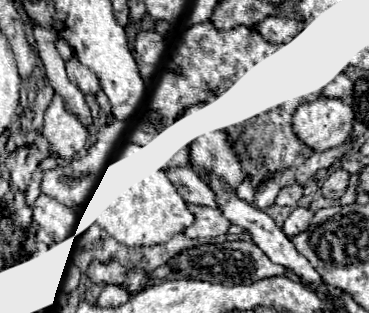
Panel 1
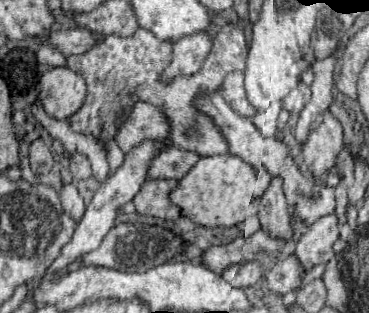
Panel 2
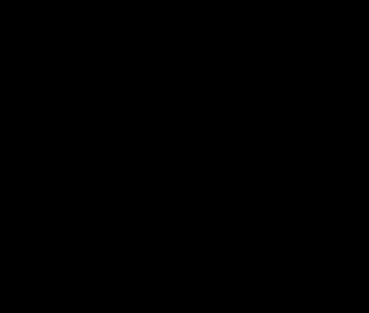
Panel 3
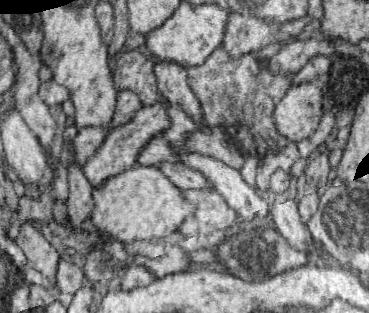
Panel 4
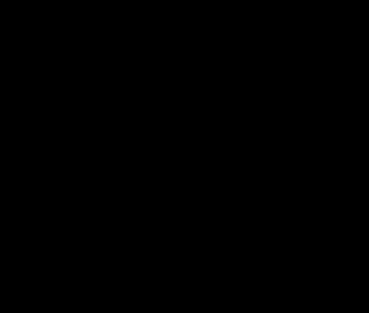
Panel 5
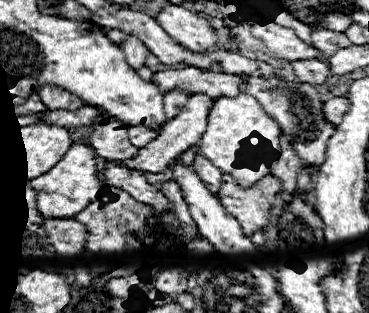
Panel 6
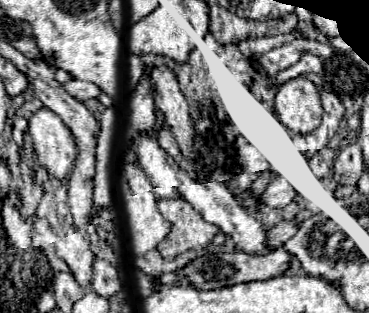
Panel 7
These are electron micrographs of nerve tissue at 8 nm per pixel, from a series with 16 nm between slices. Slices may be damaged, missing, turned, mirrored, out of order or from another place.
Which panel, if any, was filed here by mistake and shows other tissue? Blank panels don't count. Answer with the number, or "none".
none

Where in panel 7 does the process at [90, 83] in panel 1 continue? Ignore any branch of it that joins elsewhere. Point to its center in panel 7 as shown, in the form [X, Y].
[84, 90]

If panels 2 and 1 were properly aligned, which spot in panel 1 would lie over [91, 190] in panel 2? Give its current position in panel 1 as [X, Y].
[274, 215]

